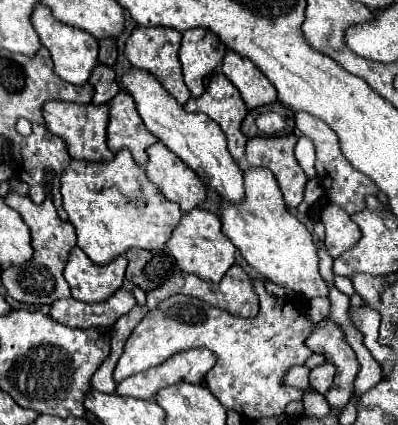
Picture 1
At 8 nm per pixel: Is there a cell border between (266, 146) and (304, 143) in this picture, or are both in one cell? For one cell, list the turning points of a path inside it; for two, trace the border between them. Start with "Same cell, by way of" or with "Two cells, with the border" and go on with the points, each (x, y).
Two cells, with the border (299, 136), (298, 143), (296, 144), (294, 150), (295, 157), (297, 161), (300, 163), (300, 166), (303, 168), (303, 171), (305, 172), (309, 180)

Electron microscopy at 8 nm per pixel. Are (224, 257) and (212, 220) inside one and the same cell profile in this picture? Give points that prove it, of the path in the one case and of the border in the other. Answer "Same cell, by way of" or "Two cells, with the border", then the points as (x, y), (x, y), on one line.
Same cell, by way of (219, 237)

